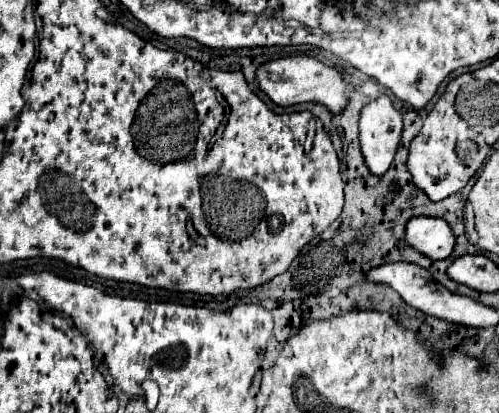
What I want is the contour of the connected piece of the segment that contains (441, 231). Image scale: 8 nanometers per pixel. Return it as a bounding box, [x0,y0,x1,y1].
[406,217,454,259]

